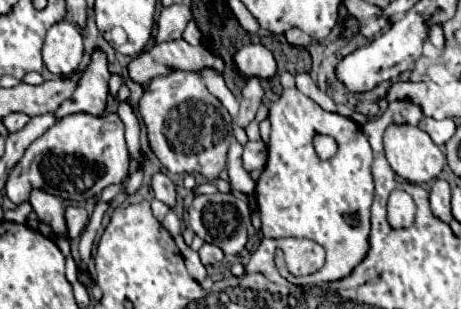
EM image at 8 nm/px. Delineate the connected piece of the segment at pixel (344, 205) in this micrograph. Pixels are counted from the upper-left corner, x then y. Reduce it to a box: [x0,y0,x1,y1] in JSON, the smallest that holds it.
[256,88,374,286]

